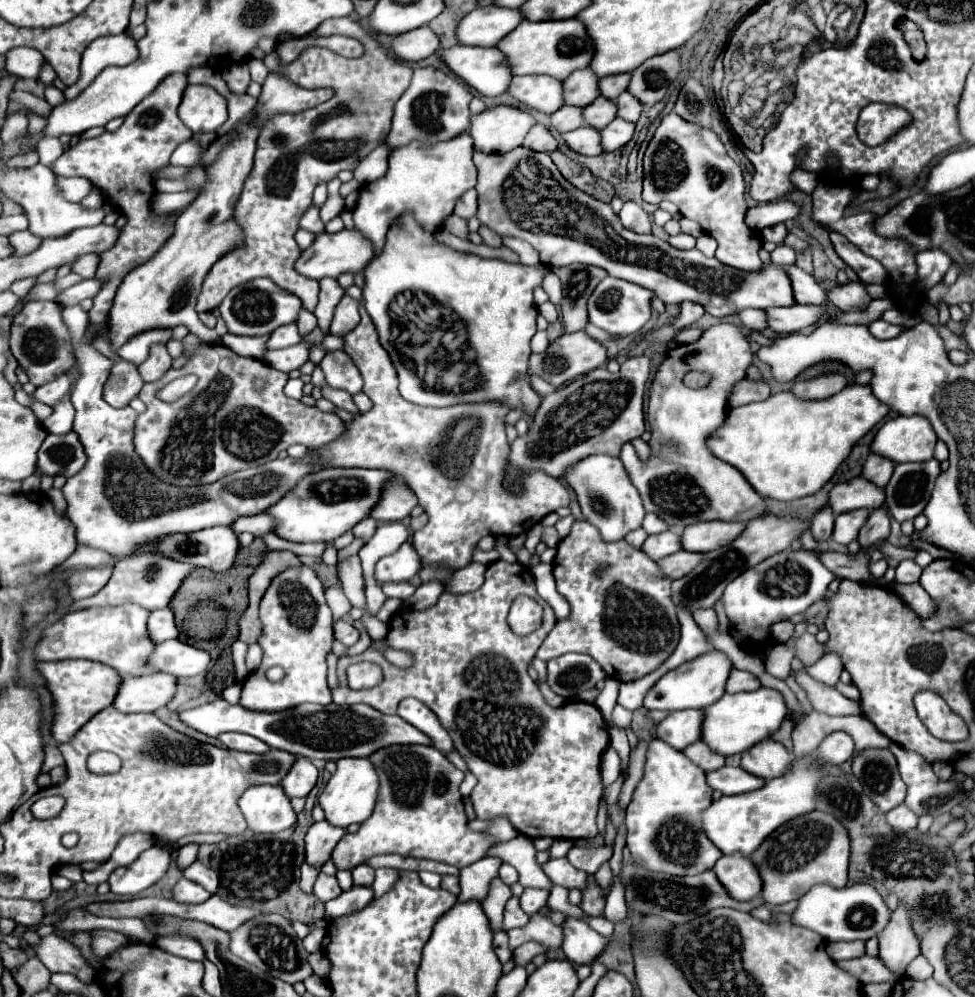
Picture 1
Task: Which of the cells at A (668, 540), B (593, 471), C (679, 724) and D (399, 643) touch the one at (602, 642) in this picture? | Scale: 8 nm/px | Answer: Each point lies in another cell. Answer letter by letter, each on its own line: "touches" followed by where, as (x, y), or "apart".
A: touches (648, 555)
B: touches (600, 532)
C: apart
D: touches (545, 637)

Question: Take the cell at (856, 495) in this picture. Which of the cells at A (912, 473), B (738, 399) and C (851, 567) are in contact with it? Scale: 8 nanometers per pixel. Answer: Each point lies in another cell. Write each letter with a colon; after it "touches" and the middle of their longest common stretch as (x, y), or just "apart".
A: touches (885, 496)
B: apart
C: apart

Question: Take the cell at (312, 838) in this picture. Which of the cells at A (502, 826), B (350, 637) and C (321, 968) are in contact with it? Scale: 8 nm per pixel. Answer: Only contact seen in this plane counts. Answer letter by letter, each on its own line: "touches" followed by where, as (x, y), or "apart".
A: apart
B: apart
C: apart

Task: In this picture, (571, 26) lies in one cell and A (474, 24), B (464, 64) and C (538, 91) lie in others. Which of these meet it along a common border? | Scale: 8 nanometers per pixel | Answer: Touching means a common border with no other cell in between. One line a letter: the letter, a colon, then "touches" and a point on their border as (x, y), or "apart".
A: touches (510, 32)
B: touches (507, 58)
C: touches (539, 74)

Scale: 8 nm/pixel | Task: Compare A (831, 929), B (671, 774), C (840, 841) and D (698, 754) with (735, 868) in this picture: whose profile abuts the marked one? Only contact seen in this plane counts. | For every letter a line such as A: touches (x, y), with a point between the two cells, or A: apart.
A: apart
B: touches (716, 860)
C: touches (759, 872)
D: apart

